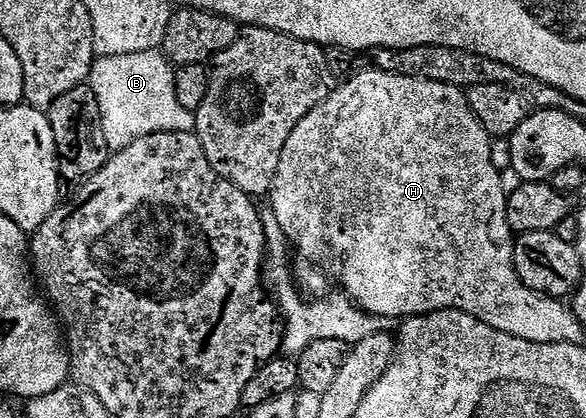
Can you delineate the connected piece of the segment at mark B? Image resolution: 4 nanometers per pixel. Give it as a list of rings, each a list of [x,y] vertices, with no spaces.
[[[161,50],[95,59],[88,83],[92,94],[96,94],[96,102],[100,102],[104,142],[108,142],[111,153],[124,150],[124,146],[132,146],[132,142],[148,134],[194,132],[194,113],[184,110],[176,99],[174,69],[175,65]]]

